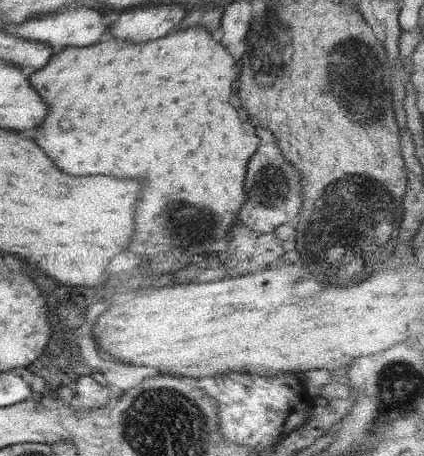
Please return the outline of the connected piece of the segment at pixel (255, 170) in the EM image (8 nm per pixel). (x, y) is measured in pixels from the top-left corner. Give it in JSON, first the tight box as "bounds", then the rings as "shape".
{"bounds":[238,142,300,233],"shape":[[[276,142],[260,144],[254,156],[248,160],[246,180],[244,180],[244,203],[238,211],[238,221],[251,231],[272,233],[276,226],[294,218],[300,210],[300,175],[298,171],[280,155]]]}

